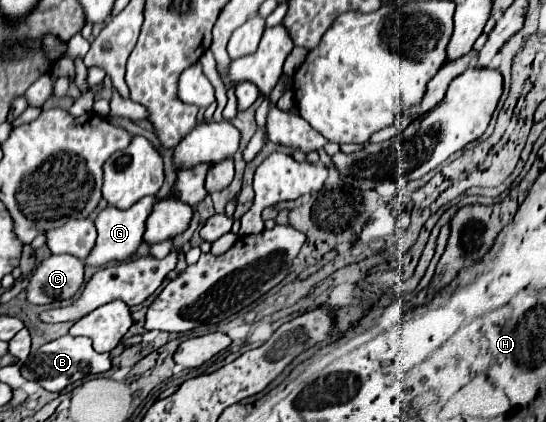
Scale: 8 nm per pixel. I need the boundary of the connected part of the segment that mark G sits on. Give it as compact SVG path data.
M145 196L145 198L141 198L141 202L133 204L127 210L121 210L121 208L115 208L115 206L107 206L105 210L101 210L99 216L97 216L97 220L95 220L95 226L97 226L97 232L99 232L97 244L91 250L91 254L85 260L85 264L105 266L109 262L121 262L121 260L127 260L129 256L133 256L137 252L137 248L141 246L141 242L143 242L145 222L147 222L153 206L159 200L161 200L159 196Z

